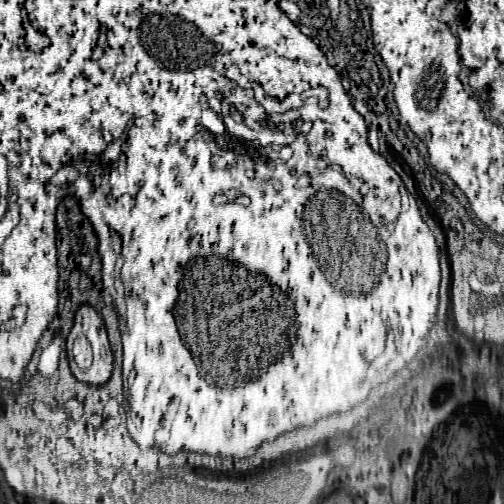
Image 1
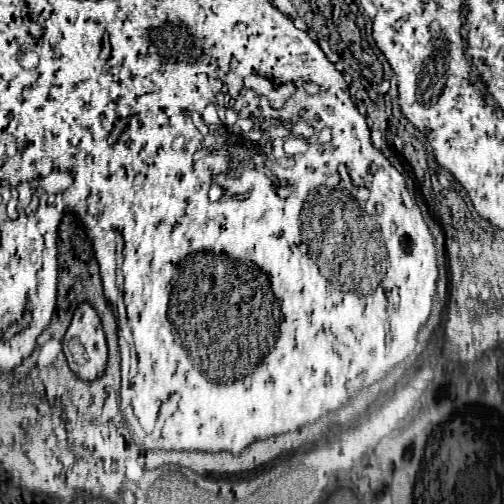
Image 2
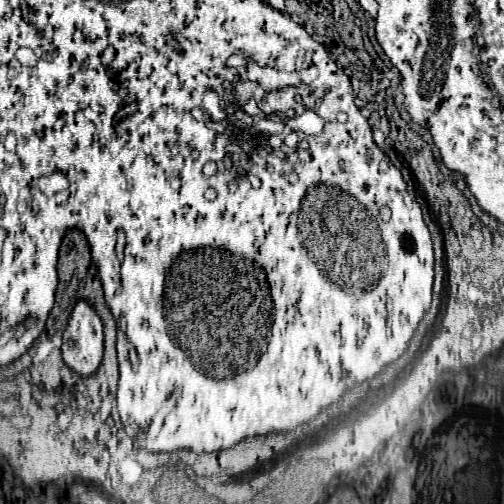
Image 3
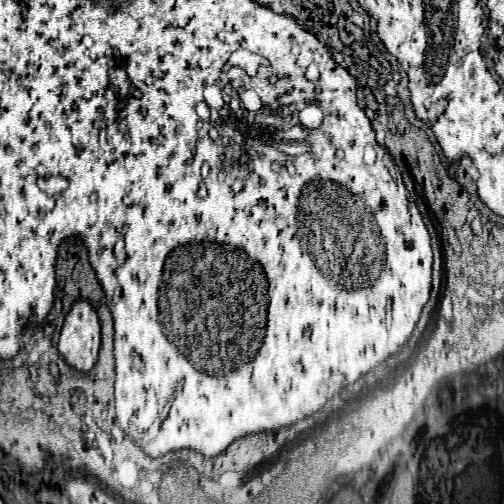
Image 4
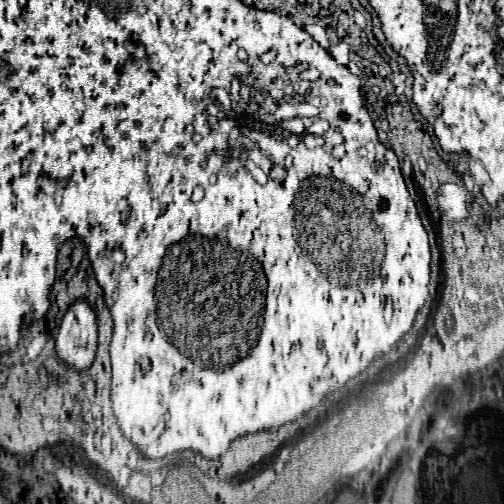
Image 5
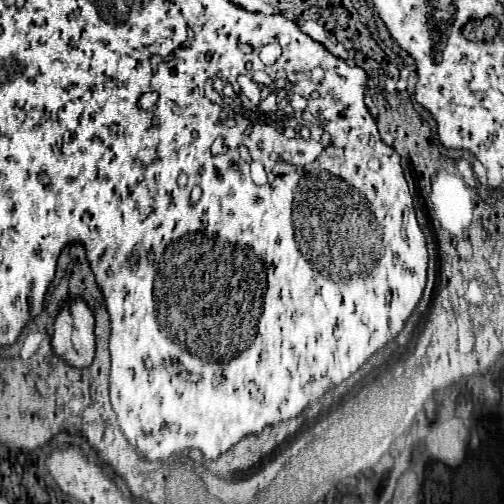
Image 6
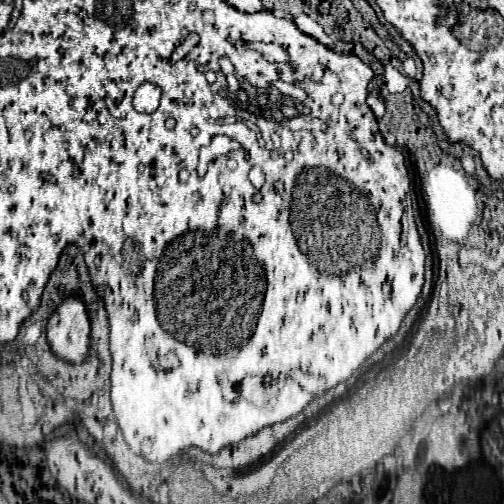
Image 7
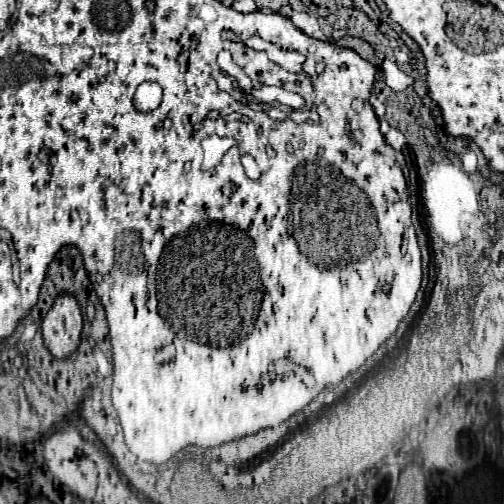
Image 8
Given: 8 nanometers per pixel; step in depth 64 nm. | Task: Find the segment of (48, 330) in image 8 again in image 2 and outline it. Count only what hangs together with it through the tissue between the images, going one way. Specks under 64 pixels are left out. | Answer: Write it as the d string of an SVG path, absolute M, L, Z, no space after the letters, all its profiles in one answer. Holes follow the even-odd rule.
M84 302L76 308L72 324L64 336L64 354L68 358L68 366L70 370L80 378L80 380L98 380L108 366L108 346L106 346L106 336L102 330L102 322L100 316L96 314L96 310ZM72 338L80 338L84 348L86 348L86 364L76 364L72 354L70 354L70 340Z

